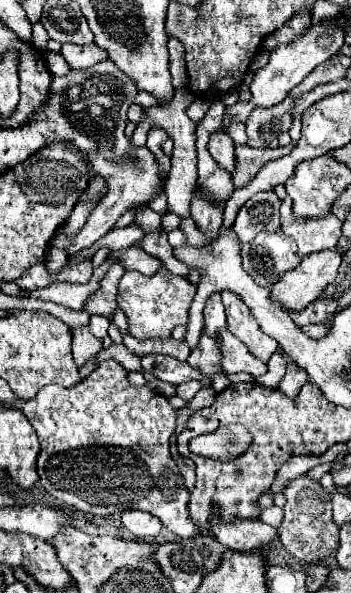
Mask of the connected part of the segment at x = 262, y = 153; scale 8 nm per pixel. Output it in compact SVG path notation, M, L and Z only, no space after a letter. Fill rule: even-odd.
M291 141L290 145L286 147L276 147L276 149L248 149L246 145L238 145L234 143L234 151L236 151L236 165L234 165L234 171L232 171L232 177L234 177L234 185L236 187L244 187L248 185L254 175L260 171L260 167L264 163L268 163L270 159L276 159L276 157L282 157L287 155L296 146L296 141Z

